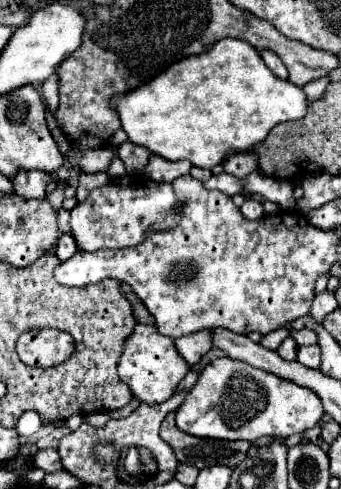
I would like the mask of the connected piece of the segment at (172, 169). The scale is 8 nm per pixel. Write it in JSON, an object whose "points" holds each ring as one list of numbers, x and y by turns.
{"points":[[152,155,148,159,148,165,144,167,144,175,150,177,152,181,168,181,170,183,182,175,188,175,190,169,192,169,192,163,188,163,188,161,172,163,172,161,166,161,158,155]]}

